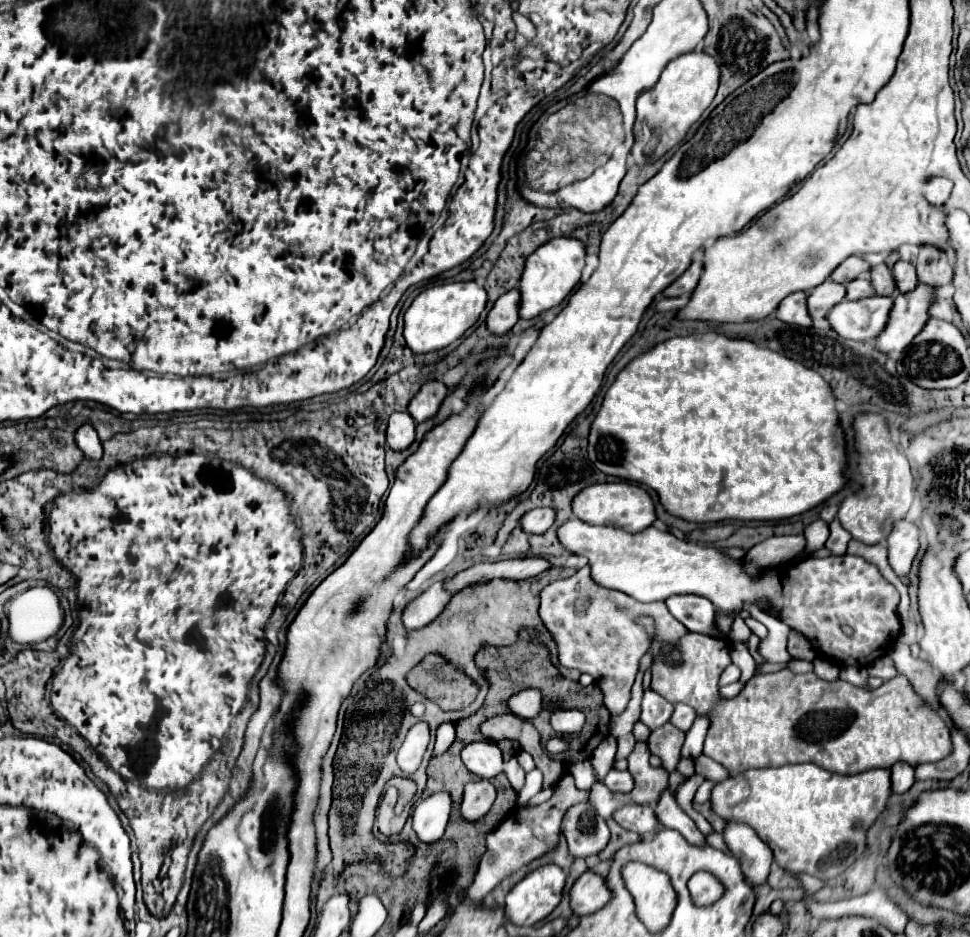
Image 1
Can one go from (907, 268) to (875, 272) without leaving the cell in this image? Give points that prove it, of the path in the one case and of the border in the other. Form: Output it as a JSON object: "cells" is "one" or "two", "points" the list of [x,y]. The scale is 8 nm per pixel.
{"cells":"two","points":[[891,267],[891,270],[894,274],[894,279],[896,280],[897,293]]}

